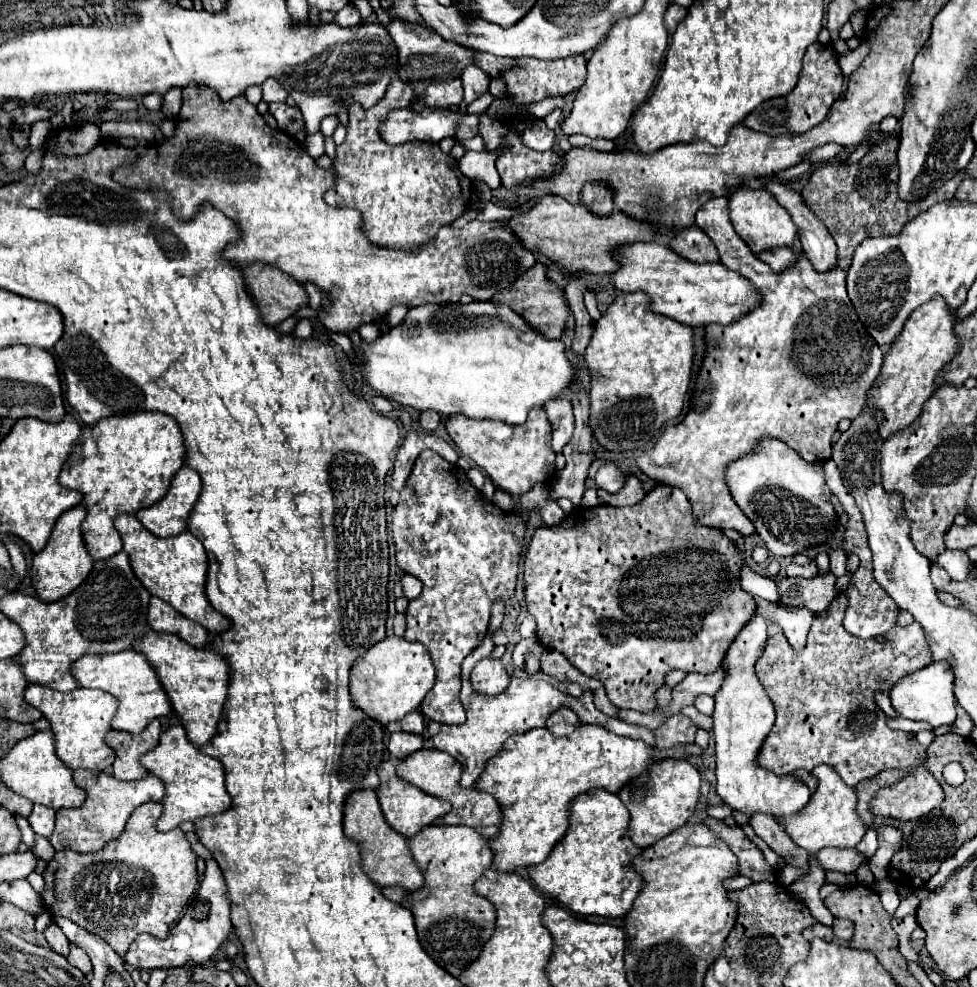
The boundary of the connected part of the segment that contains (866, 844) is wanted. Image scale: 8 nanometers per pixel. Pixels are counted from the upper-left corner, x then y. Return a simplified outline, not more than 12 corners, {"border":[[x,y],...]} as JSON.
{"border":[[869,828],[856,850],[867,859],[875,854],[877,832]]}

